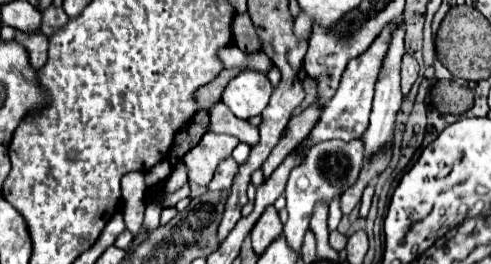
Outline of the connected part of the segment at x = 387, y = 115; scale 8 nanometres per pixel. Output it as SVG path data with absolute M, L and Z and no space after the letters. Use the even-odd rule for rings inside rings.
M398 20L394 22L394 30L390 36L390 46L388 52L382 60L380 72L378 72L378 80L376 80L376 94L374 94L374 102L372 102L372 114L370 114L370 126L364 132L364 142L366 142L366 158L370 158L370 154L374 154L380 146L392 142L392 134L394 134L394 116L400 108L400 100L402 100L402 90L400 90L400 66L402 66L402 54L404 54L404 22Z

